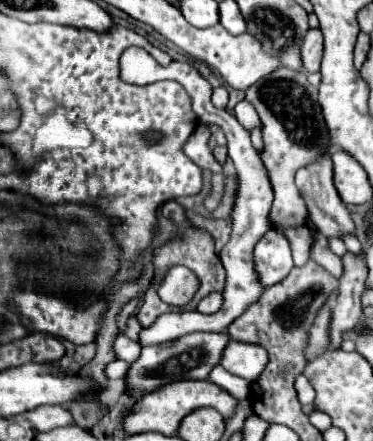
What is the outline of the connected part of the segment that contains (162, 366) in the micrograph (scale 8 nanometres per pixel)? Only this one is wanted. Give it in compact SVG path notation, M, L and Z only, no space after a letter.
M198 331L198 333L190 333L186 337L180 337L178 341L166 343L166 345L142 347L142 355L138 357L138 361L132 363L132 367L128 371L126 385L128 385L130 393L140 393L140 391L150 393L154 389L158 389L160 385L168 385L178 379L208 379L210 369L214 369L214 365L220 363L224 345L228 341L230 341L230 335L226 331L222 331L222 333Z

